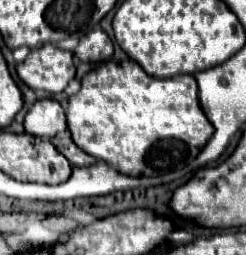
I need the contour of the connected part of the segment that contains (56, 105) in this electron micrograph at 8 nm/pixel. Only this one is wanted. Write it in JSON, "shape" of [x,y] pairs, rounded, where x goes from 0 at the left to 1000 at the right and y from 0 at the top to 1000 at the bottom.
{"shape":[[[159,388],[102,459],[102,514],[175,545],[215,545],[232,522],[272,514],[272,451],[240,396]]]}

